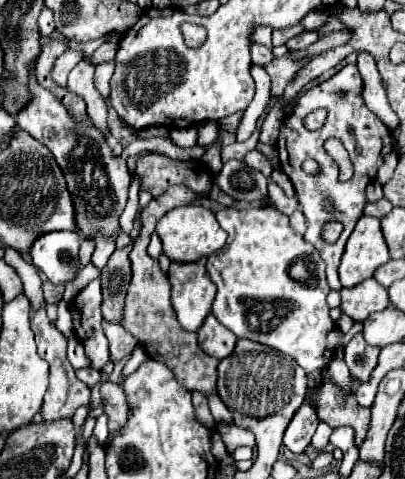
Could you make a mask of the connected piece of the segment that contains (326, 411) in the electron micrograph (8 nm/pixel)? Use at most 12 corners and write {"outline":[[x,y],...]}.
{"outline":[[322,381],[310,399],[318,421],[332,429],[352,427],[360,447],[370,427],[370,409],[352,391]]}

